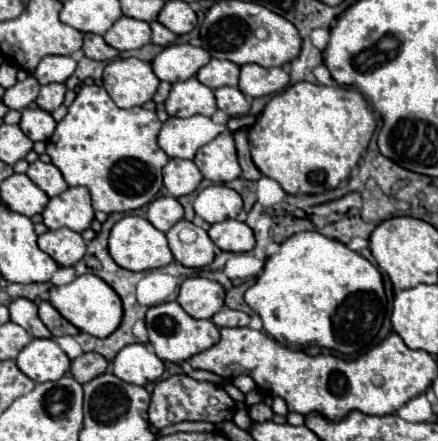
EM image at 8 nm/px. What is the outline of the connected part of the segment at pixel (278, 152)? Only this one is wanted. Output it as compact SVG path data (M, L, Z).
M303 81L271 97L249 129L249 147L257 169L265 177L275 179L285 193L319 195L335 189L349 177L373 131L373 113L359 91Z

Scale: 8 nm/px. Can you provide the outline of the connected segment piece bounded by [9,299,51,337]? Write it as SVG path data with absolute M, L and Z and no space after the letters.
M17 299L9 305L9 311L11 311L11 321L21 325L31 337L51 337L49 329L37 315L37 305L33 301Z

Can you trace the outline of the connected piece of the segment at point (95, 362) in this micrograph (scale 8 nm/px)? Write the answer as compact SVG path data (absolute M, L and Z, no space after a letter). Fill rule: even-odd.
M83 353L71 361L71 373L79 383L87 383L107 371L109 361L99 353Z

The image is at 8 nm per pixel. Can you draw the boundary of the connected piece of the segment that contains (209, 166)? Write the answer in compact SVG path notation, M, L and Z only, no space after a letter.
M229 131L217 135L211 143L203 145L193 161L203 177L215 183L229 183L241 175L235 141Z

